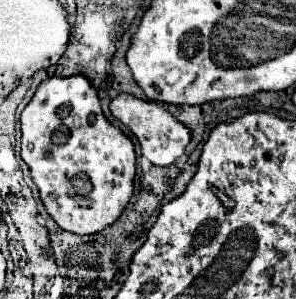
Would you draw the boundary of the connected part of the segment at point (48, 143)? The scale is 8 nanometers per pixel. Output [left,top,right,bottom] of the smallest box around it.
[21,75,135,235]

